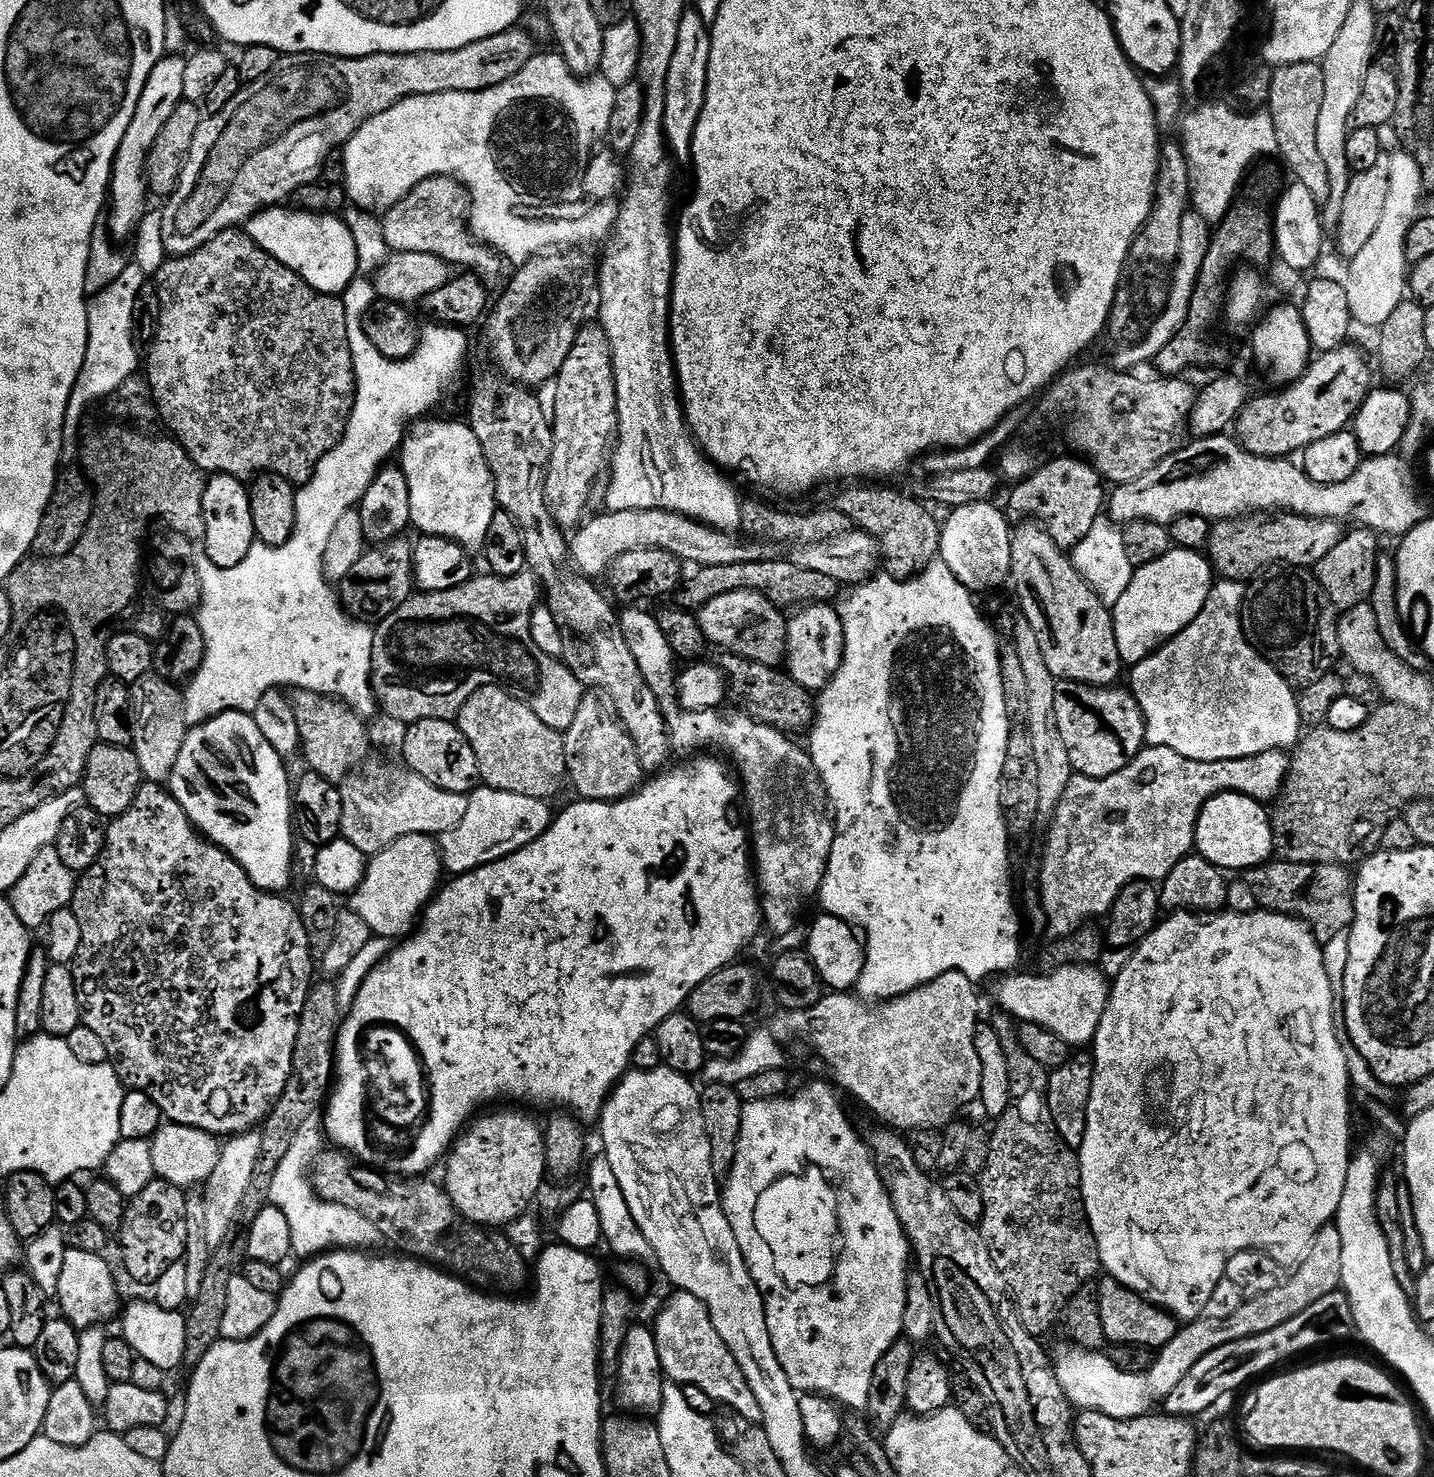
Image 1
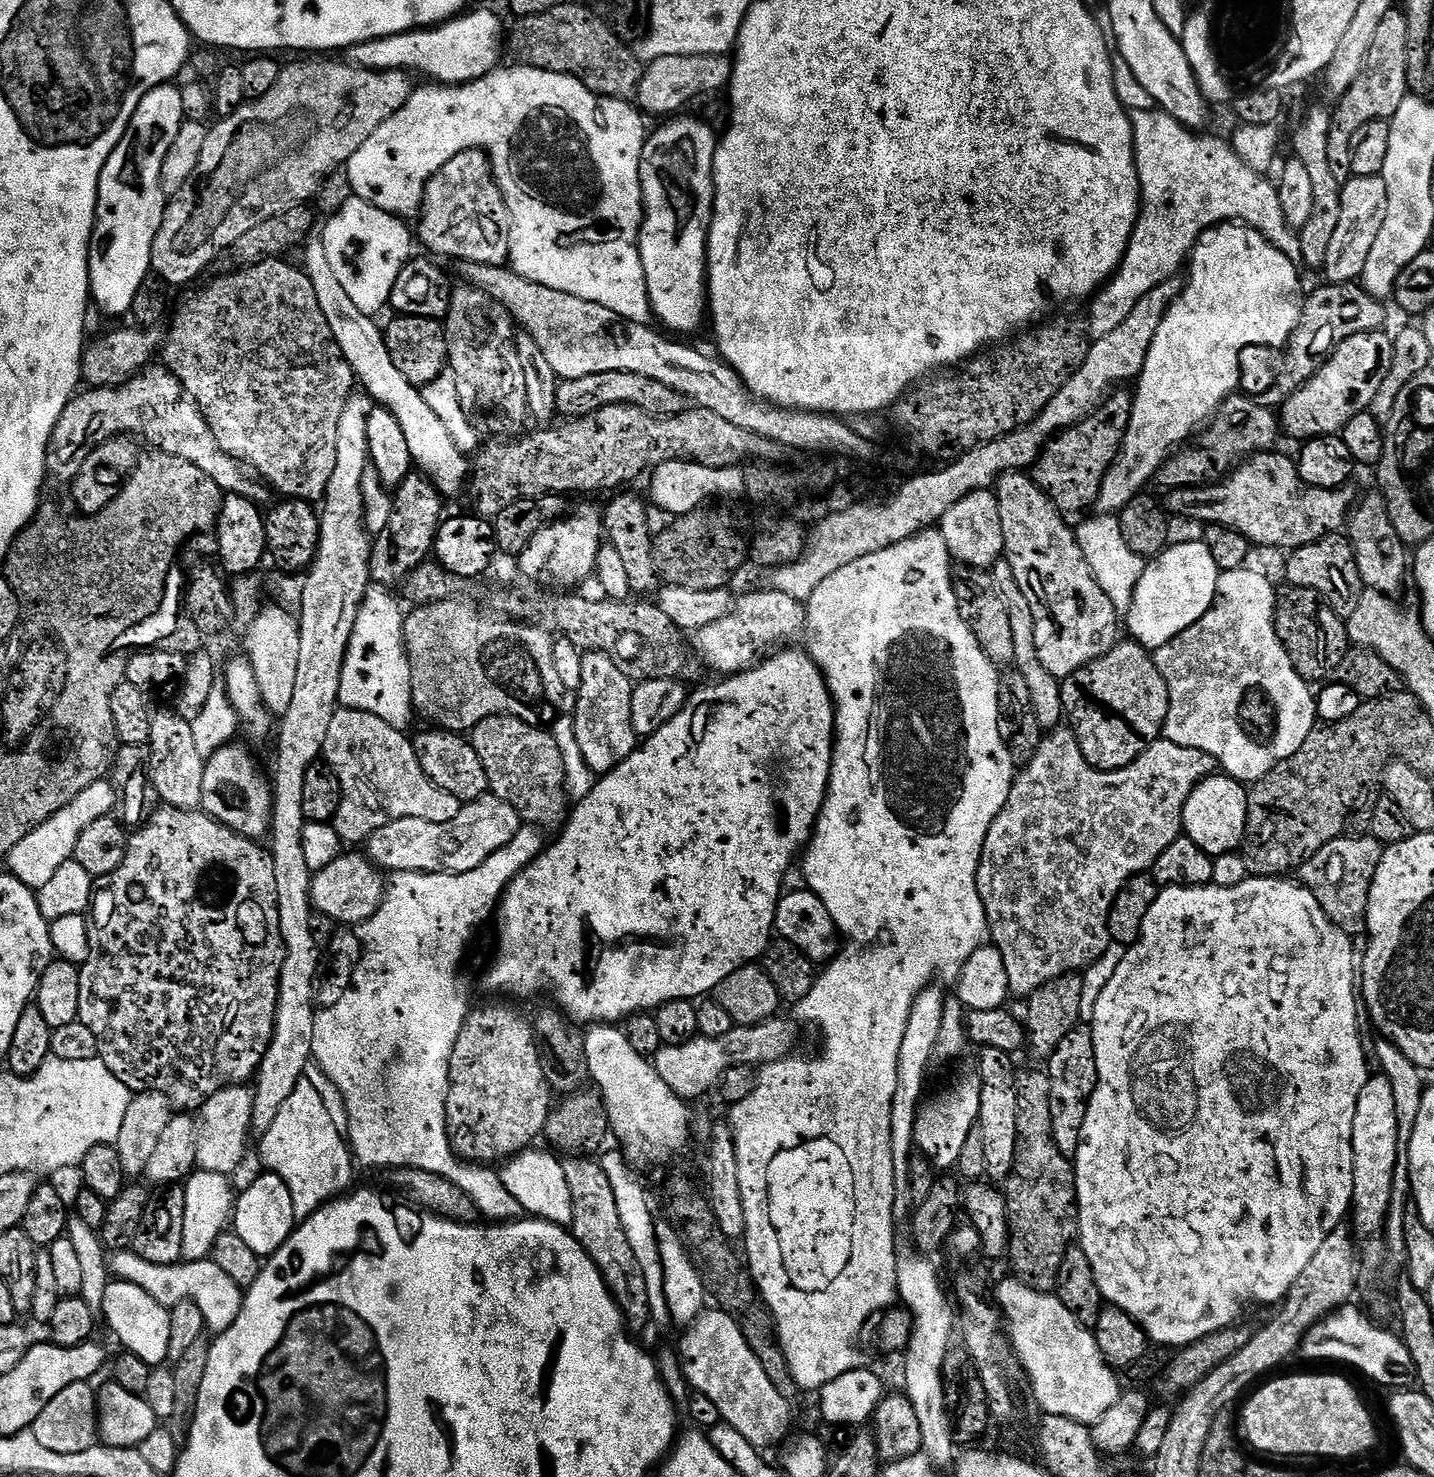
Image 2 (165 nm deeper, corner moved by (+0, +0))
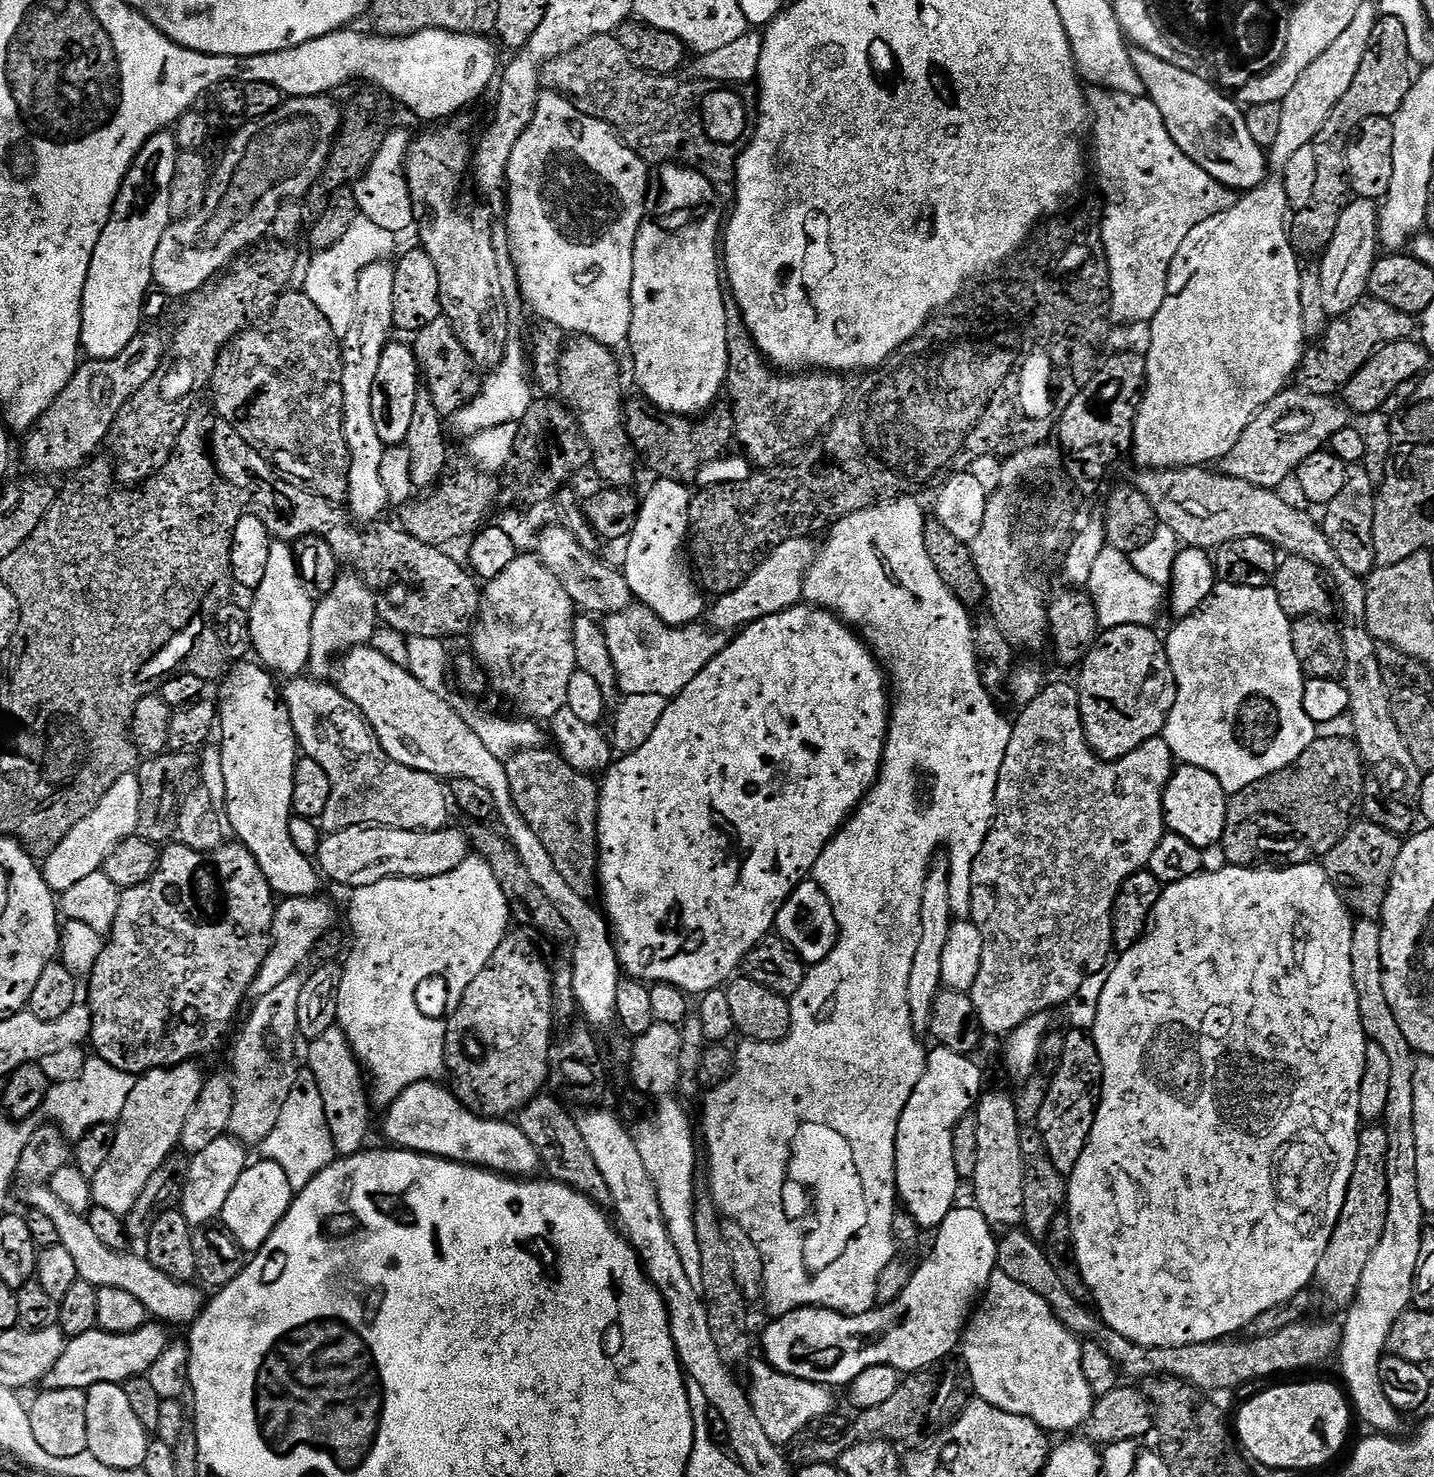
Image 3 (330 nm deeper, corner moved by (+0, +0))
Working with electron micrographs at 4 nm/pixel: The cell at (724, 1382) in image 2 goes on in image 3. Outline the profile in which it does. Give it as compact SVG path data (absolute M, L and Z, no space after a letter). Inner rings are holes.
M759 1362L752 1368L752 1388L747 1389L748 1400L752 1403L758 1422L762 1422L762 1430L770 1437L770 1442L787 1446L807 1424L815 1422L832 1408L832 1396L823 1384L815 1384L809 1380L799 1380L777 1372L771 1364Z

